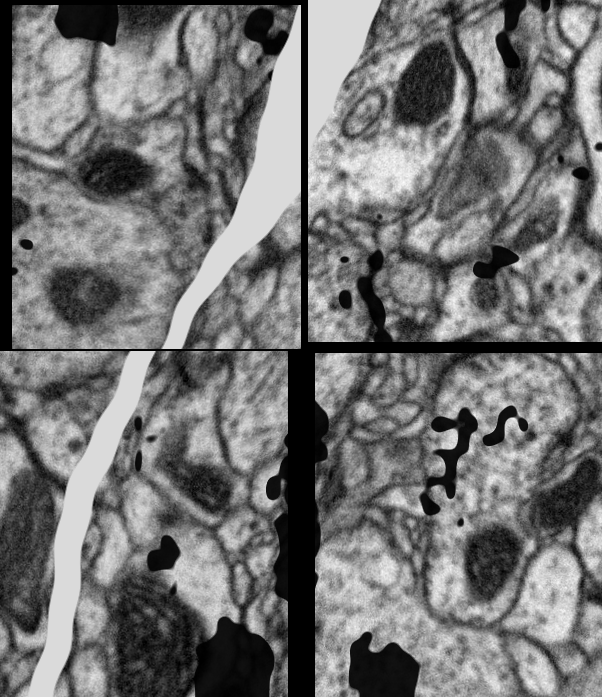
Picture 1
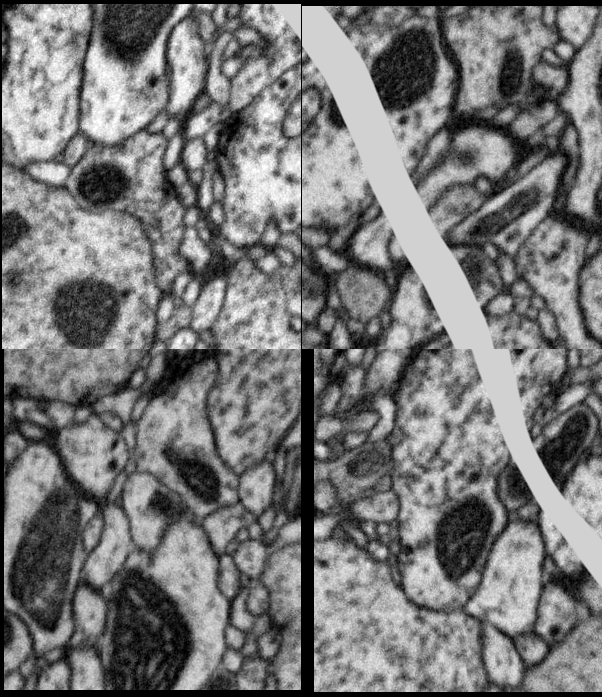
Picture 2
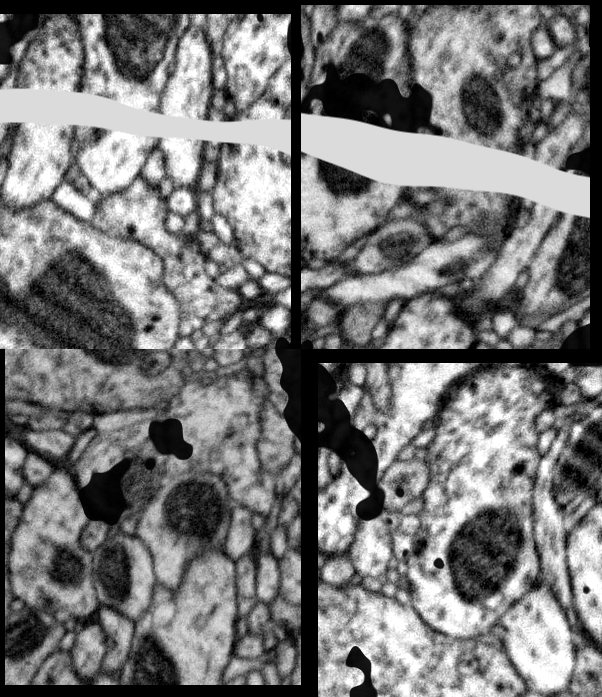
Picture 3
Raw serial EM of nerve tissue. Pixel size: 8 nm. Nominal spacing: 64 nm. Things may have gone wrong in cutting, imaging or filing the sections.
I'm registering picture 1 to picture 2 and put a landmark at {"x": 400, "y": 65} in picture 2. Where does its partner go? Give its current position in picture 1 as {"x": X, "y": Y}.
{"x": 422, "y": 80}

